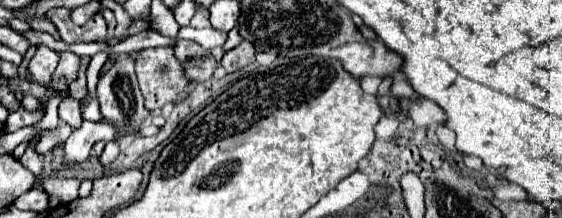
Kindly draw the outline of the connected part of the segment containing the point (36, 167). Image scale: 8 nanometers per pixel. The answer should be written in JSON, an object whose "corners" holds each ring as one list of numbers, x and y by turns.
{"corners":[[34,138,32,142,30,142,30,146,28,146,28,150,24,152,24,156,22,156,22,164,28,168,28,170,32,170,36,176,42,172,42,158,36,154,36,150,34,150,34,146,36,146,36,142,38,142,38,138]]}

